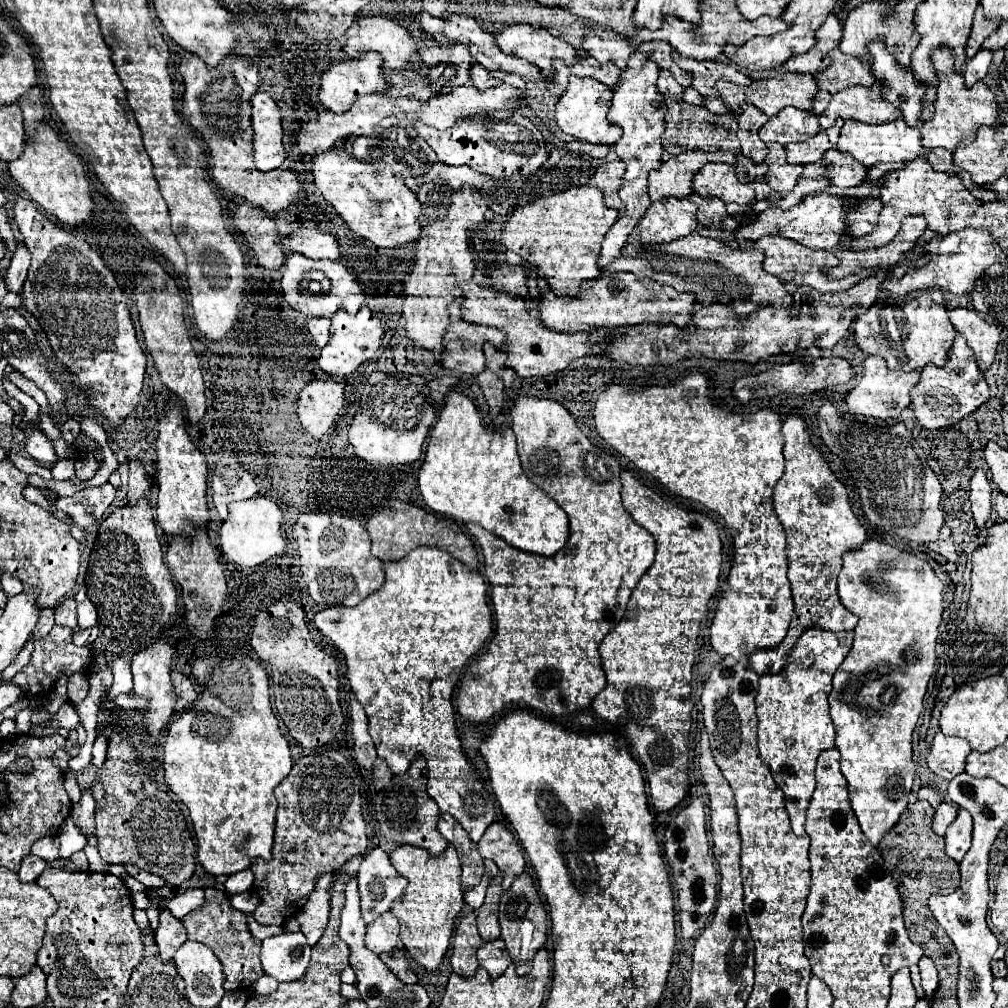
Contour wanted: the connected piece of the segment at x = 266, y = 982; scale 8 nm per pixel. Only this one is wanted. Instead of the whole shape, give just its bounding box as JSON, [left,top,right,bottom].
[252,975,278,995]

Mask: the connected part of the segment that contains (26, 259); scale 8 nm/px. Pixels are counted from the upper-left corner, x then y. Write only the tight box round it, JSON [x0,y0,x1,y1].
[6,243,30,293]

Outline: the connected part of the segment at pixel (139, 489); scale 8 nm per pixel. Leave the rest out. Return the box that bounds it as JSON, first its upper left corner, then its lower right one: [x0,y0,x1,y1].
[128,461,150,503]

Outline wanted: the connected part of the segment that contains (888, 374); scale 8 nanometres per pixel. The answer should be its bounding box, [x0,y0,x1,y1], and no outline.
[846,357,920,419]

